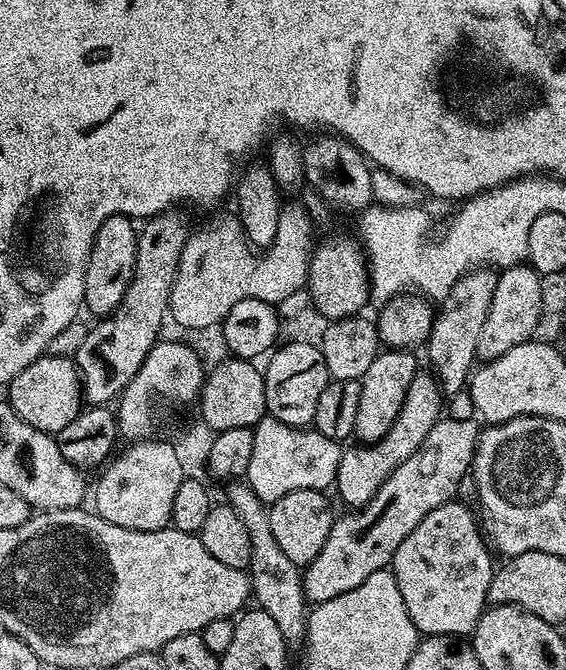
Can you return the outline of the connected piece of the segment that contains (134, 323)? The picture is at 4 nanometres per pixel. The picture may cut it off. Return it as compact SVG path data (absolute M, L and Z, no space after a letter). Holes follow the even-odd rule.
M169 210L149 216L136 233L134 274L122 302L110 316L89 327L86 338L75 352L76 369L80 371L82 396L89 405L108 406L119 397L142 366L146 354L161 339L160 327L169 315L170 294L178 274L184 244L190 227L183 211ZM144 224L144 225L143 225ZM112 400L112 401L111 401Z

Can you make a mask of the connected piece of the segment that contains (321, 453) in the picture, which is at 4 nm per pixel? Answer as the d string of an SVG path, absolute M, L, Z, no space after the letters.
M265 415L256 423L252 433L254 451L250 453L246 482L265 504L271 506L278 498L294 490L328 490L335 485L341 445L326 438L326 434L316 431L315 427L291 428L286 422Z

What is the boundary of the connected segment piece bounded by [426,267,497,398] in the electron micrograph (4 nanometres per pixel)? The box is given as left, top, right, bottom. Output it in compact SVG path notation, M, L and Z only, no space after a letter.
M487 267L467 272L458 282L454 282L450 294L446 294L446 298L439 301L438 311L435 313L432 329L426 341L426 349L428 348L428 360L432 363L431 371L440 381L440 390L445 397L457 396L465 391L469 383L478 360L478 334L482 334L486 314L490 314L496 278L497 273Z

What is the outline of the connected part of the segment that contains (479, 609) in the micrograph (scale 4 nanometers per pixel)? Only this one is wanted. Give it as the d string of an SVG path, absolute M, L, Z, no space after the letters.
M456 503L430 510L430 514L402 538L402 546L398 546L390 565L402 602L406 602L406 614L410 614L410 622L414 622L425 637L471 637L488 604L493 553L482 535L477 513Z

